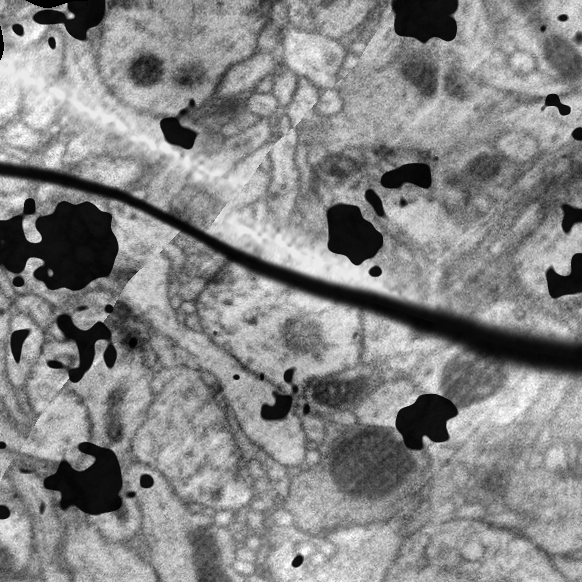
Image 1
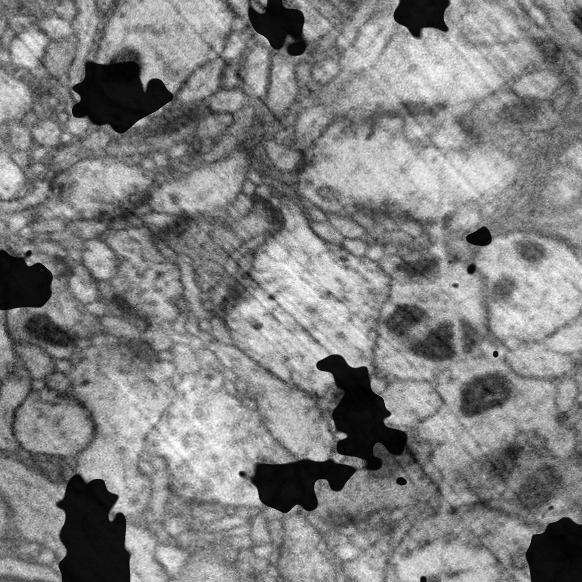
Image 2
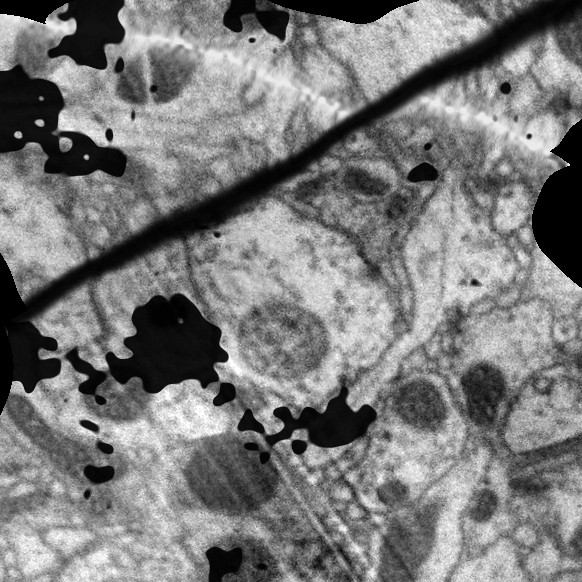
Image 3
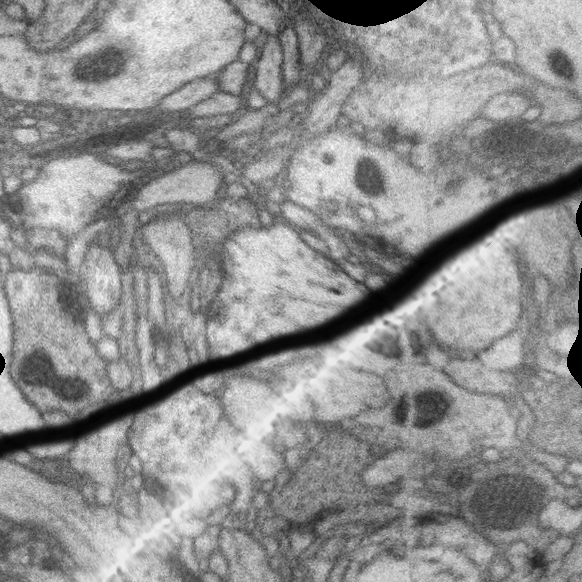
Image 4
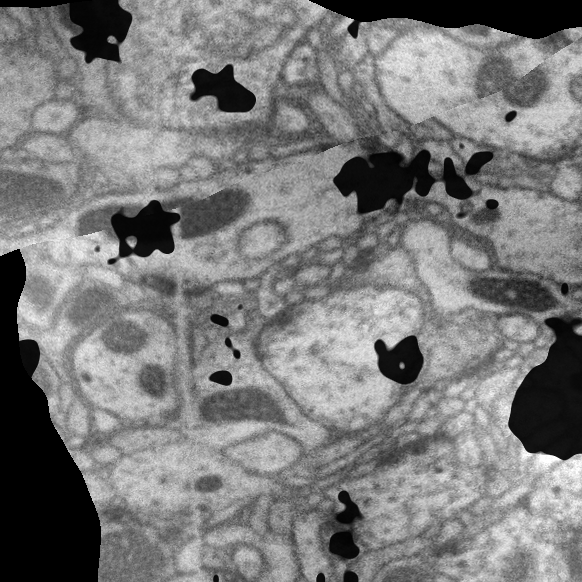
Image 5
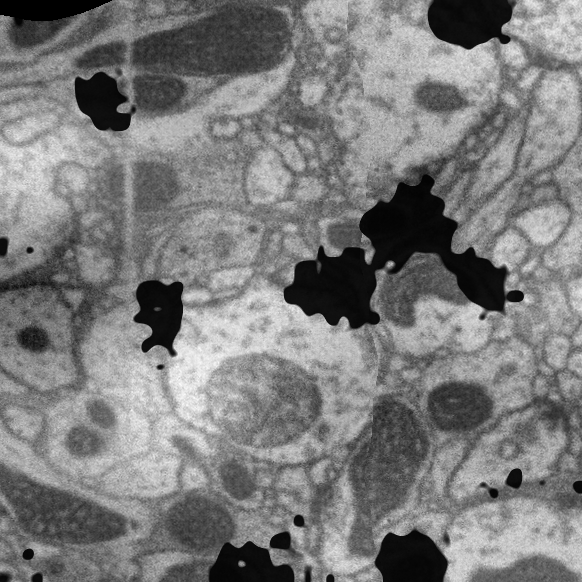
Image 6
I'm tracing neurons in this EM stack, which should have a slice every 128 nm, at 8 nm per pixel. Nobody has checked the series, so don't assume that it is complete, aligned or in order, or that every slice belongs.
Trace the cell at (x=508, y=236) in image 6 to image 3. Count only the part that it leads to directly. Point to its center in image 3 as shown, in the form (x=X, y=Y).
(x=515, y=203)

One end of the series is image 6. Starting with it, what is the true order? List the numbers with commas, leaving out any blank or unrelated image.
6, 3, 1, 2, 4, 5

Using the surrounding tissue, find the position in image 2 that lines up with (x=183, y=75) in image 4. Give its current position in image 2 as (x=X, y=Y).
(x=179, y=74)

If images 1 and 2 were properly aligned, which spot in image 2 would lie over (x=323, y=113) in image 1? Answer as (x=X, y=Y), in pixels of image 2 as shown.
(x=329, y=78)

